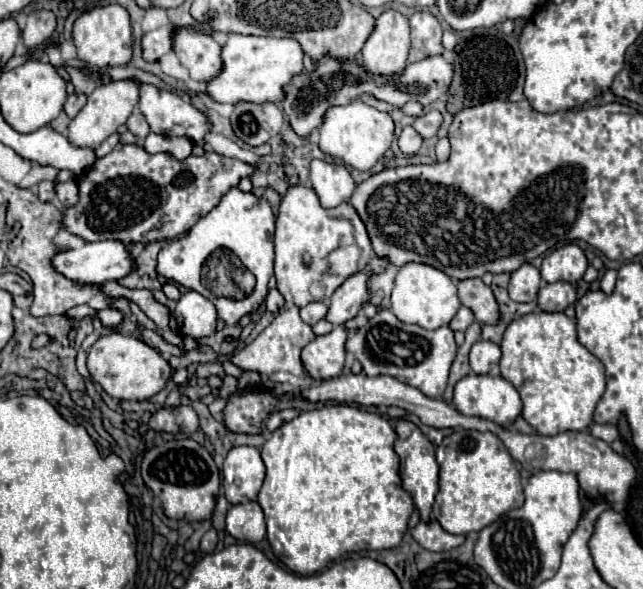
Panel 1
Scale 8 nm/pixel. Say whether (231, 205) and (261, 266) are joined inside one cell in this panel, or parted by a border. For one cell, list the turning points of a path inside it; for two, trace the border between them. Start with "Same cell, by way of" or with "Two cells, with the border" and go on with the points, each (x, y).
Same cell, by way of (261, 253)

